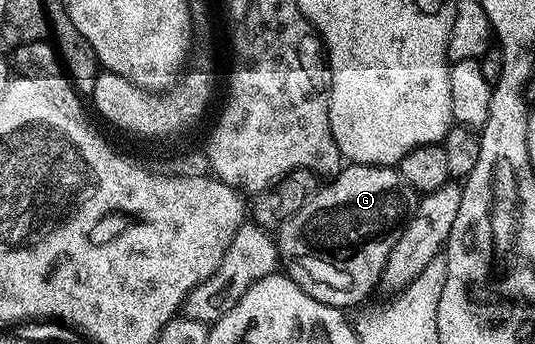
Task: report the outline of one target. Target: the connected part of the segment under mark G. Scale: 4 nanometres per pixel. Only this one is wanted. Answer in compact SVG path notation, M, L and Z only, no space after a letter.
M354 163L344 164L339 170L336 177L330 178L319 190L313 194L305 203L305 207L301 207L301 211L297 211L288 217L277 230L277 248L279 250L279 260L281 262L282 272L293 279L293 283L297 283L297 287L301 287L301 291L305 291L305 295L309 295L313 299L317 299L321 303L331 305L335 309L344 311L350 310L350 305L359 305L371 292L374 291L375 285L380 284L383 268L389 259L389 251L393 247L393 243L397 243L397 239L401 239L401 231L403 226L407 224L407 218L413 212L413 197L406 185L403 183L402 177L399 176L398 168L384 167L382 165L356 165Z

